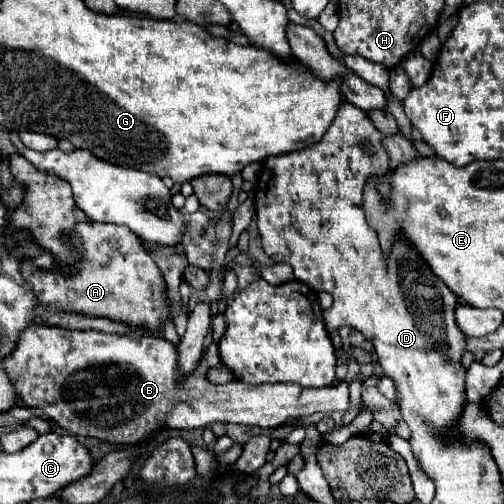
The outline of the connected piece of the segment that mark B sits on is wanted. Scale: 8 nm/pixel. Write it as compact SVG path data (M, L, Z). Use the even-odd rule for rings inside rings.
M46 324L30 326L14 352L2 360L2 366L10 380L14 382L18 396L30 408L40 408L50 420L72 434L100 438L112 444L136 444L150 436L158 428L206 428L214 422L248 424L260 428L276 428L288 420L306 418L316 412L348 412L350 392L346 386L324 386L324 388L304 388L298 384L244 384L230 380L226 384L210 384L206 380L206 370L216 366L216 344L208 348L194 374L178 384L176 388L176 346L162 336L136 336L136 334L104 334L96 330L72 330Z

